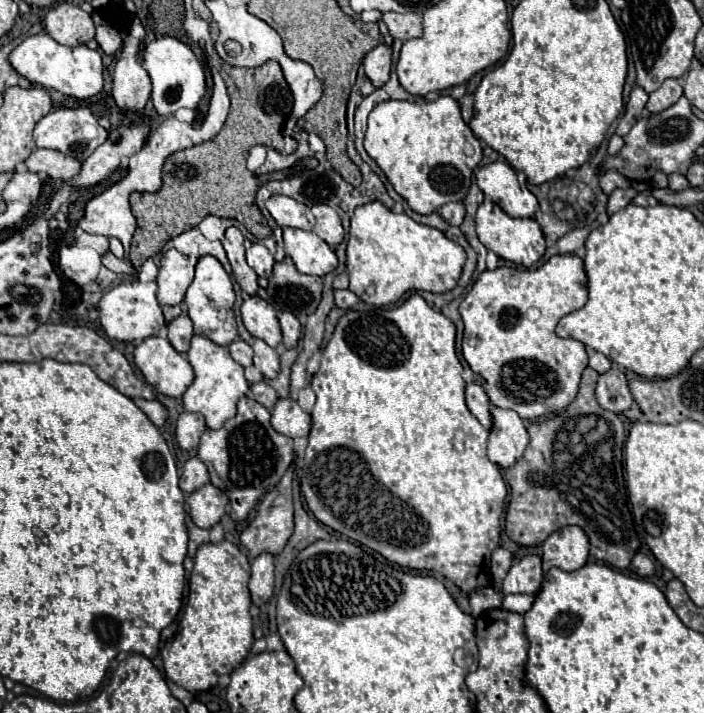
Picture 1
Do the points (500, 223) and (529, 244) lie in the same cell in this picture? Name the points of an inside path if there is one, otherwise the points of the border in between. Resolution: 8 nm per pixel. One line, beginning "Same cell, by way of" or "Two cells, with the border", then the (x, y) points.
Same cell, by way of (516, 228)

